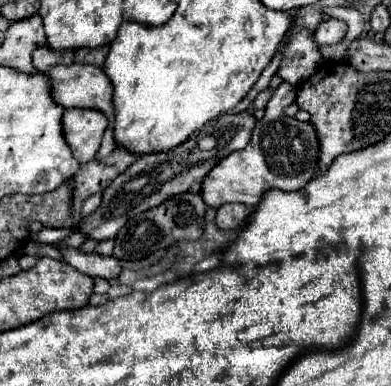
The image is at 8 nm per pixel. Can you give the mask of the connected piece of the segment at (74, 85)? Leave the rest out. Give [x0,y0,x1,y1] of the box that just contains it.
[46,64,114,160]

